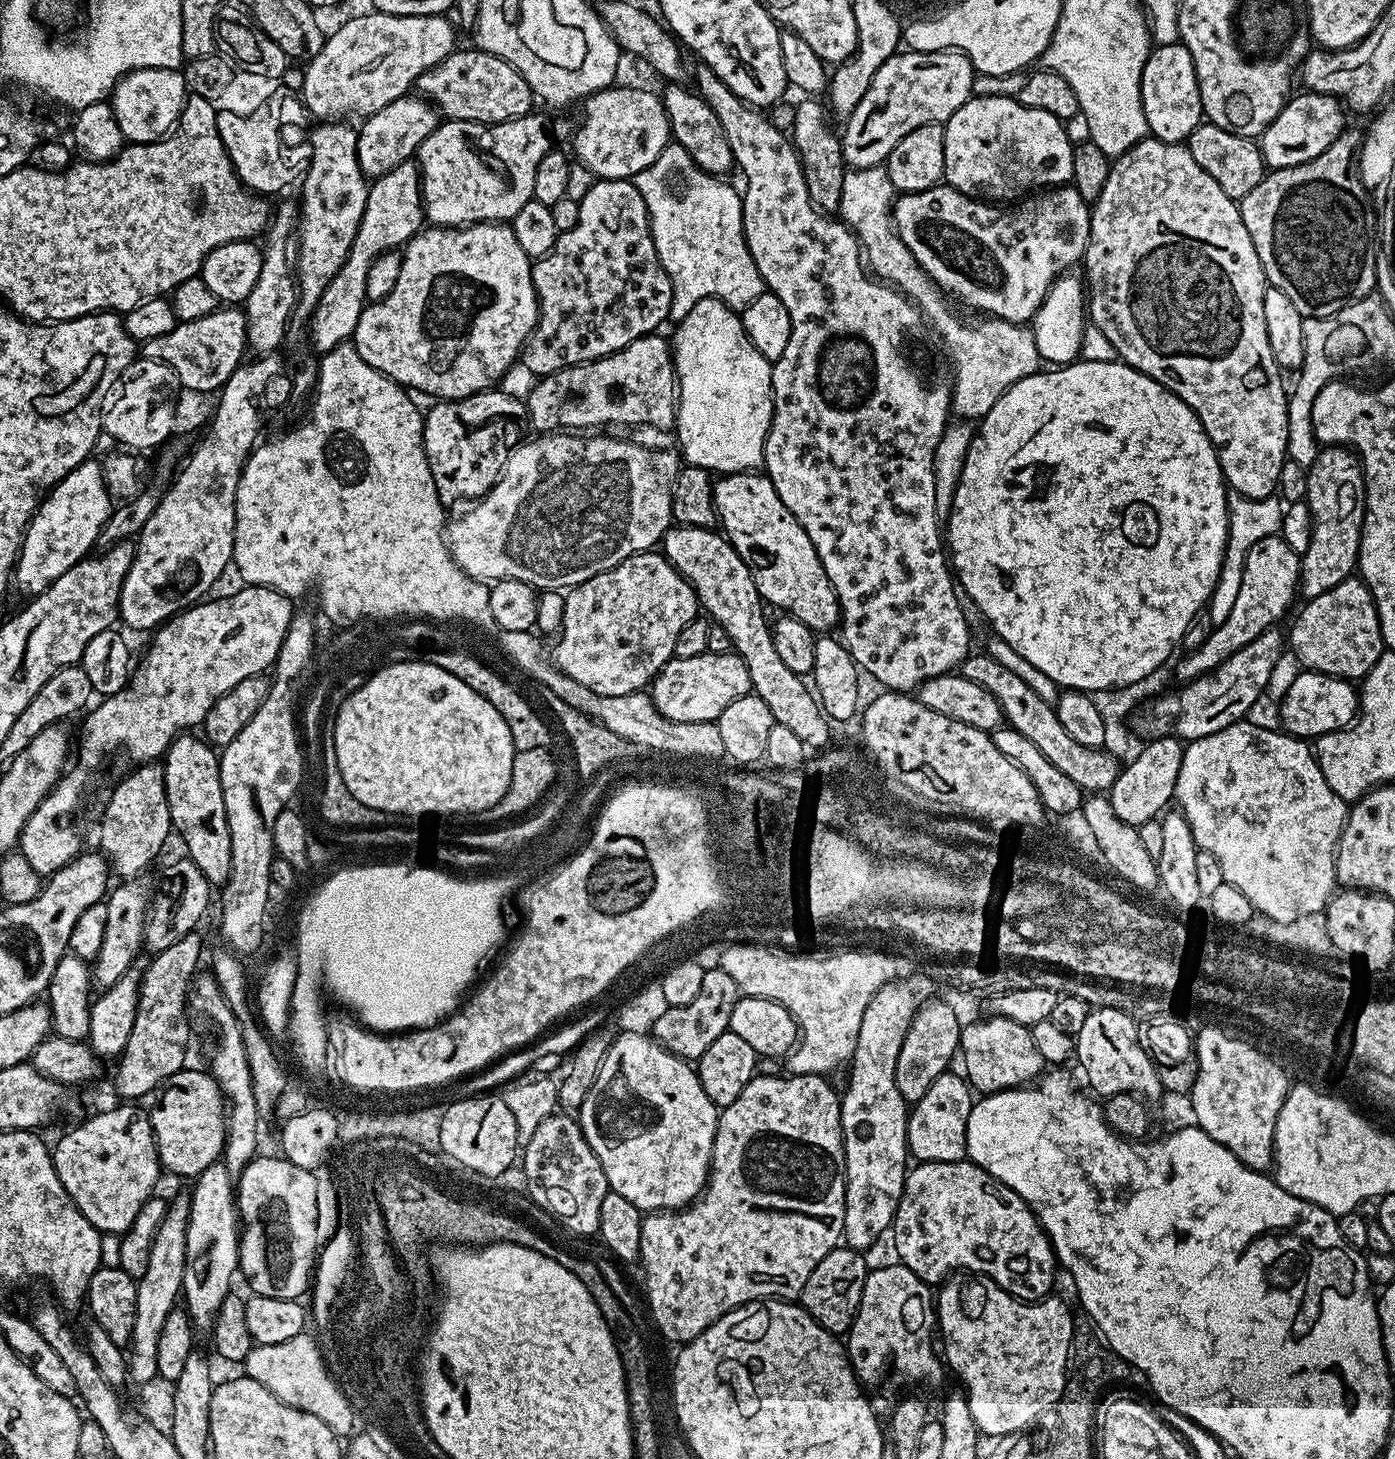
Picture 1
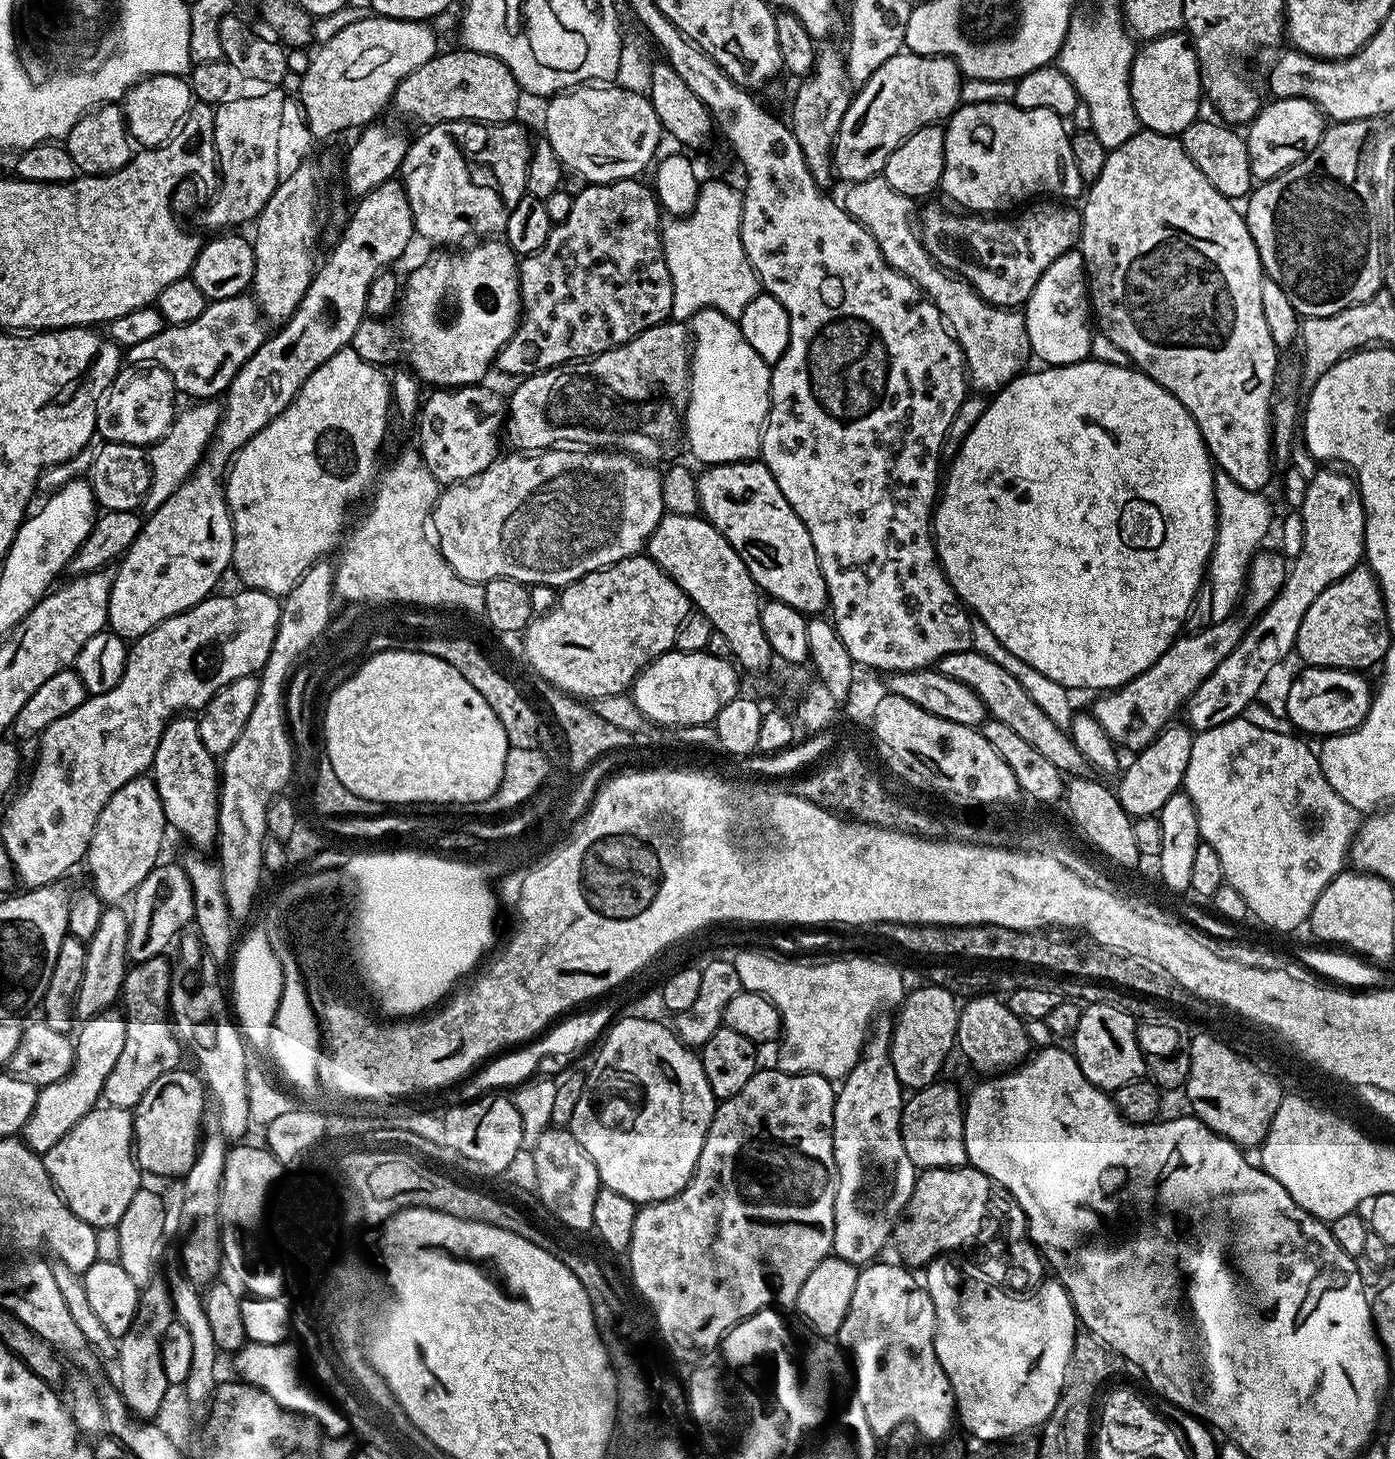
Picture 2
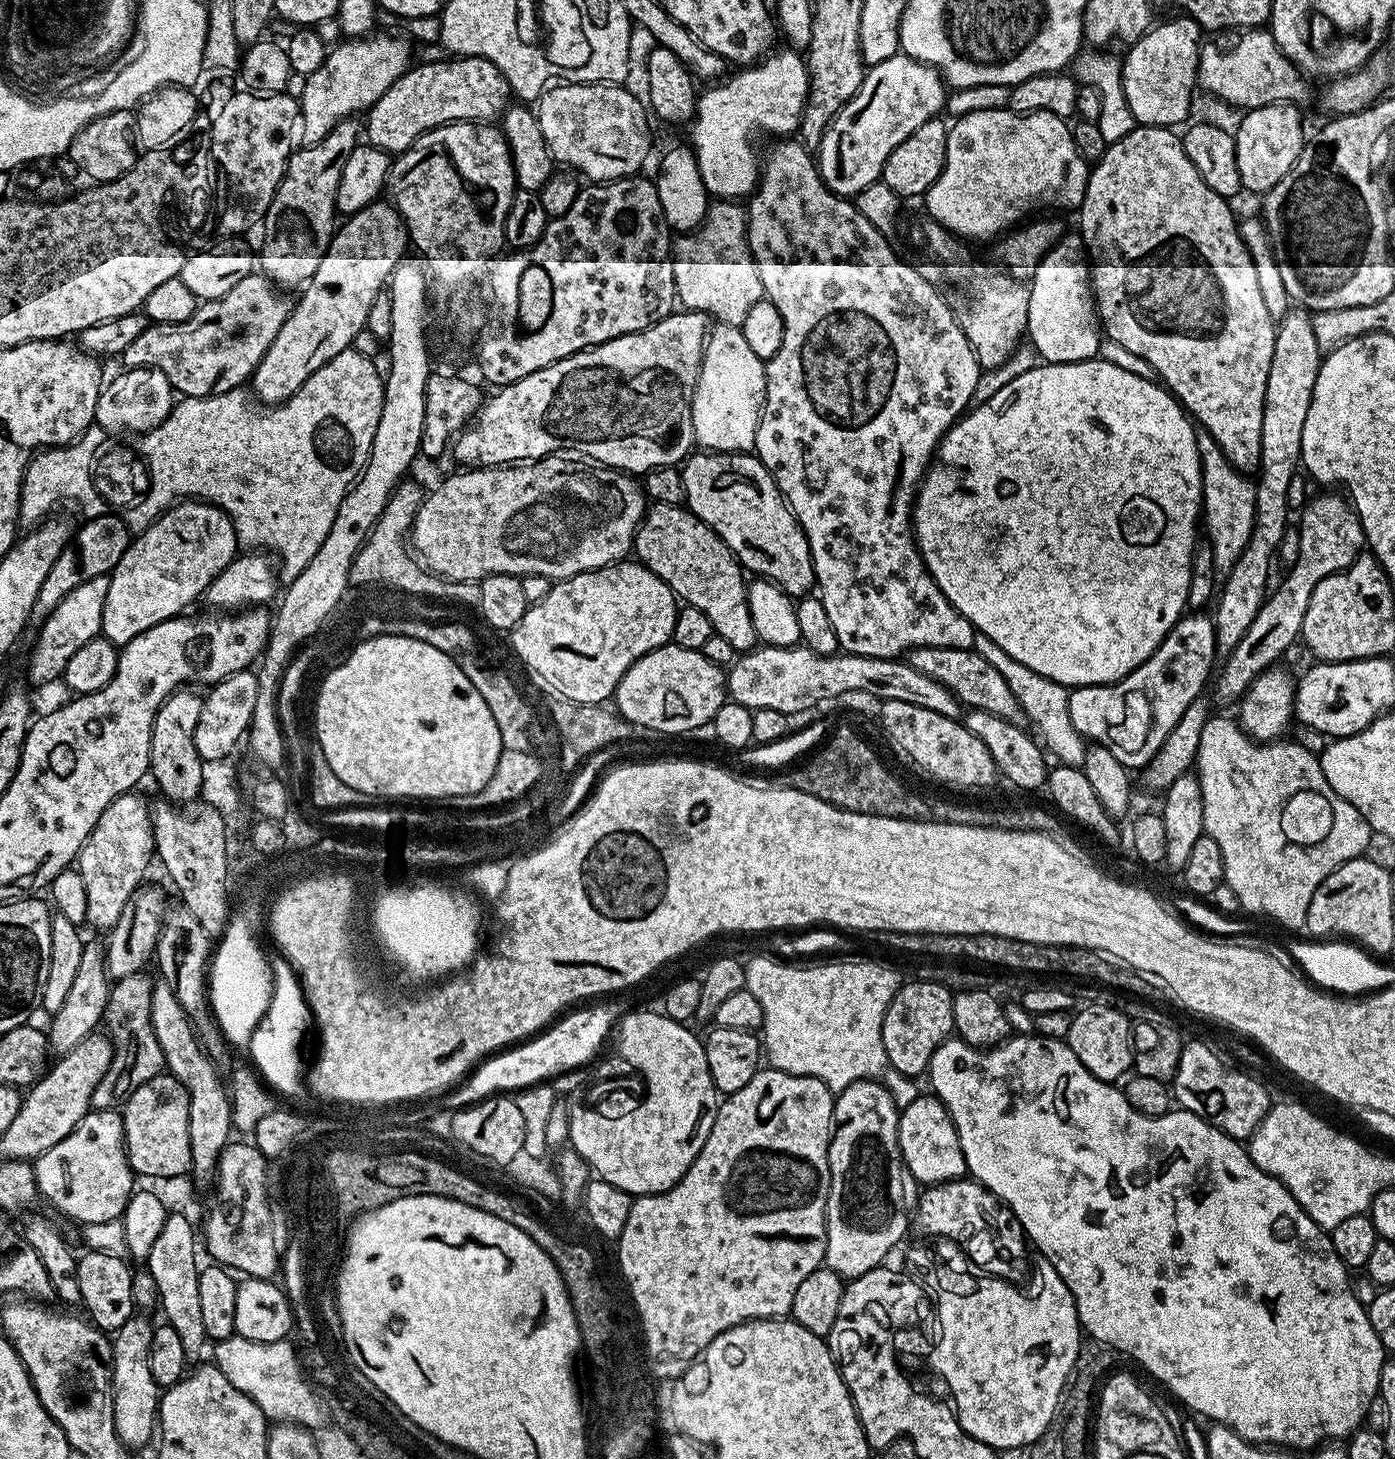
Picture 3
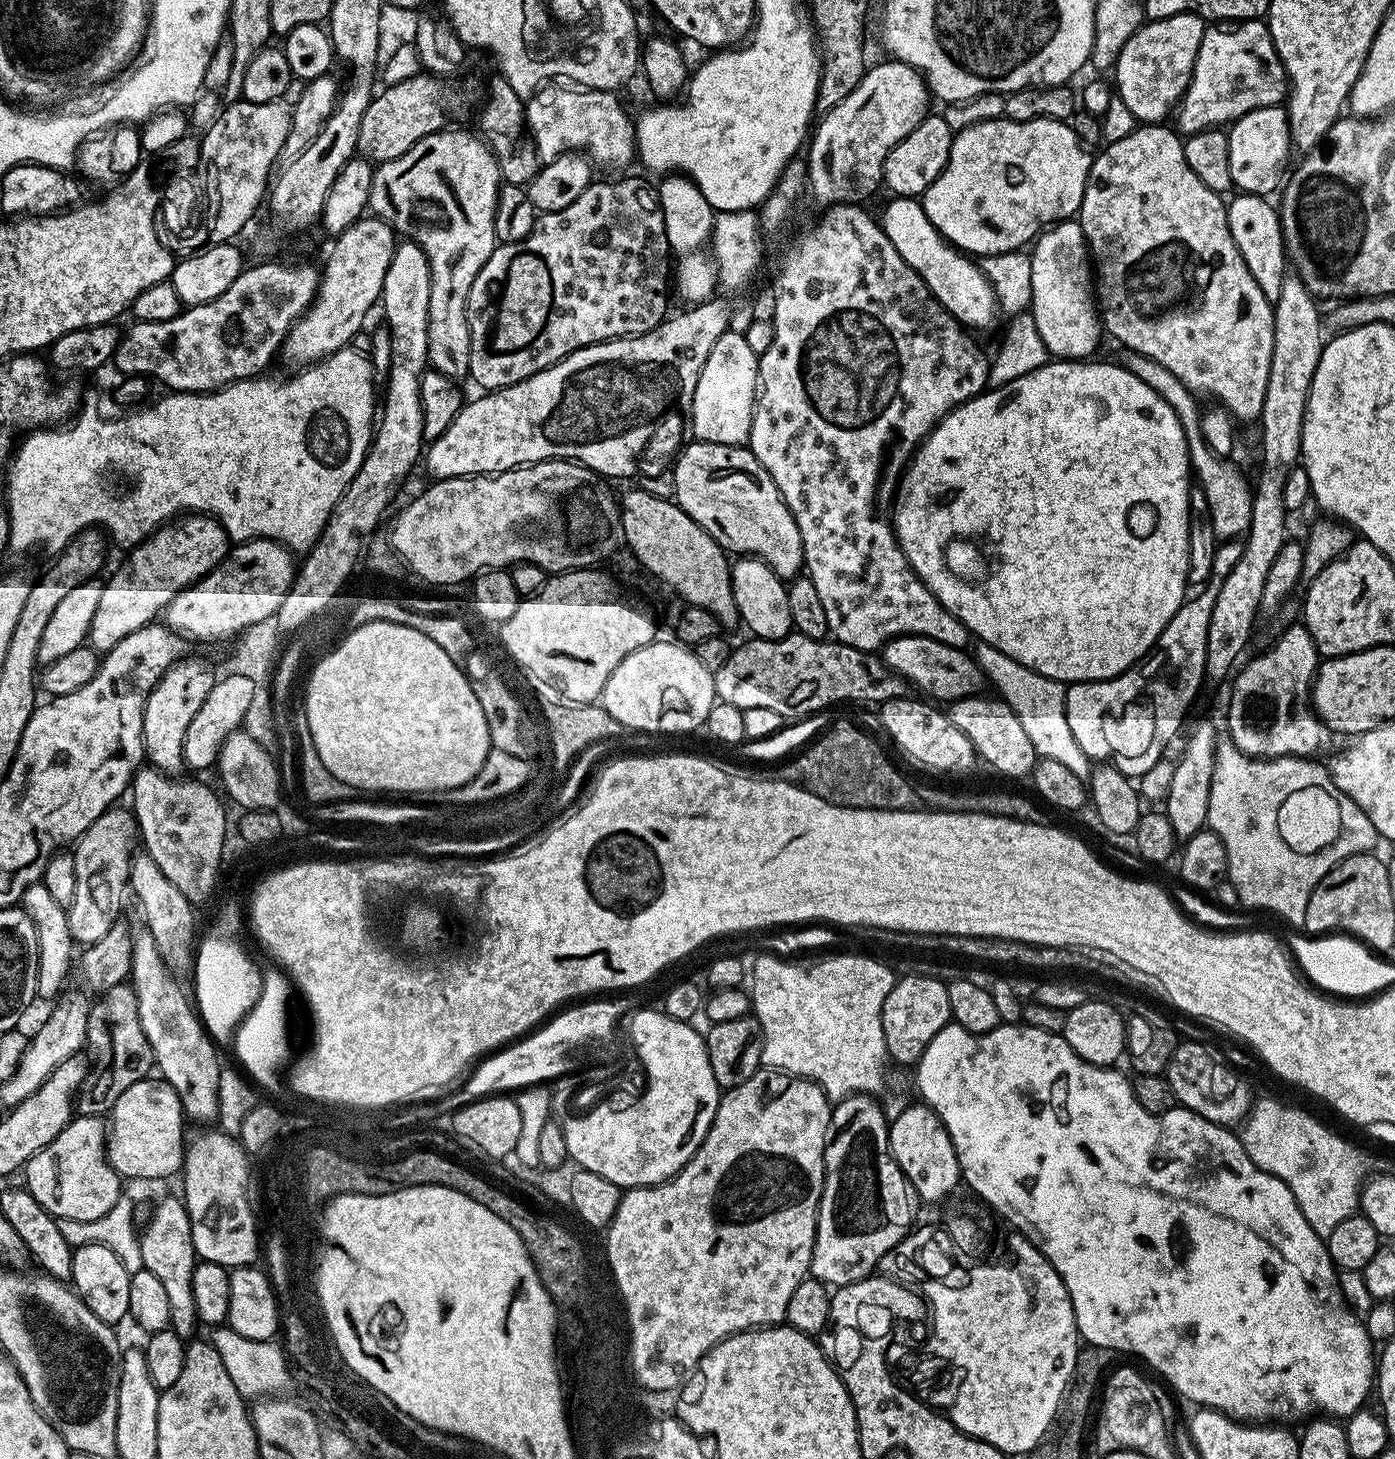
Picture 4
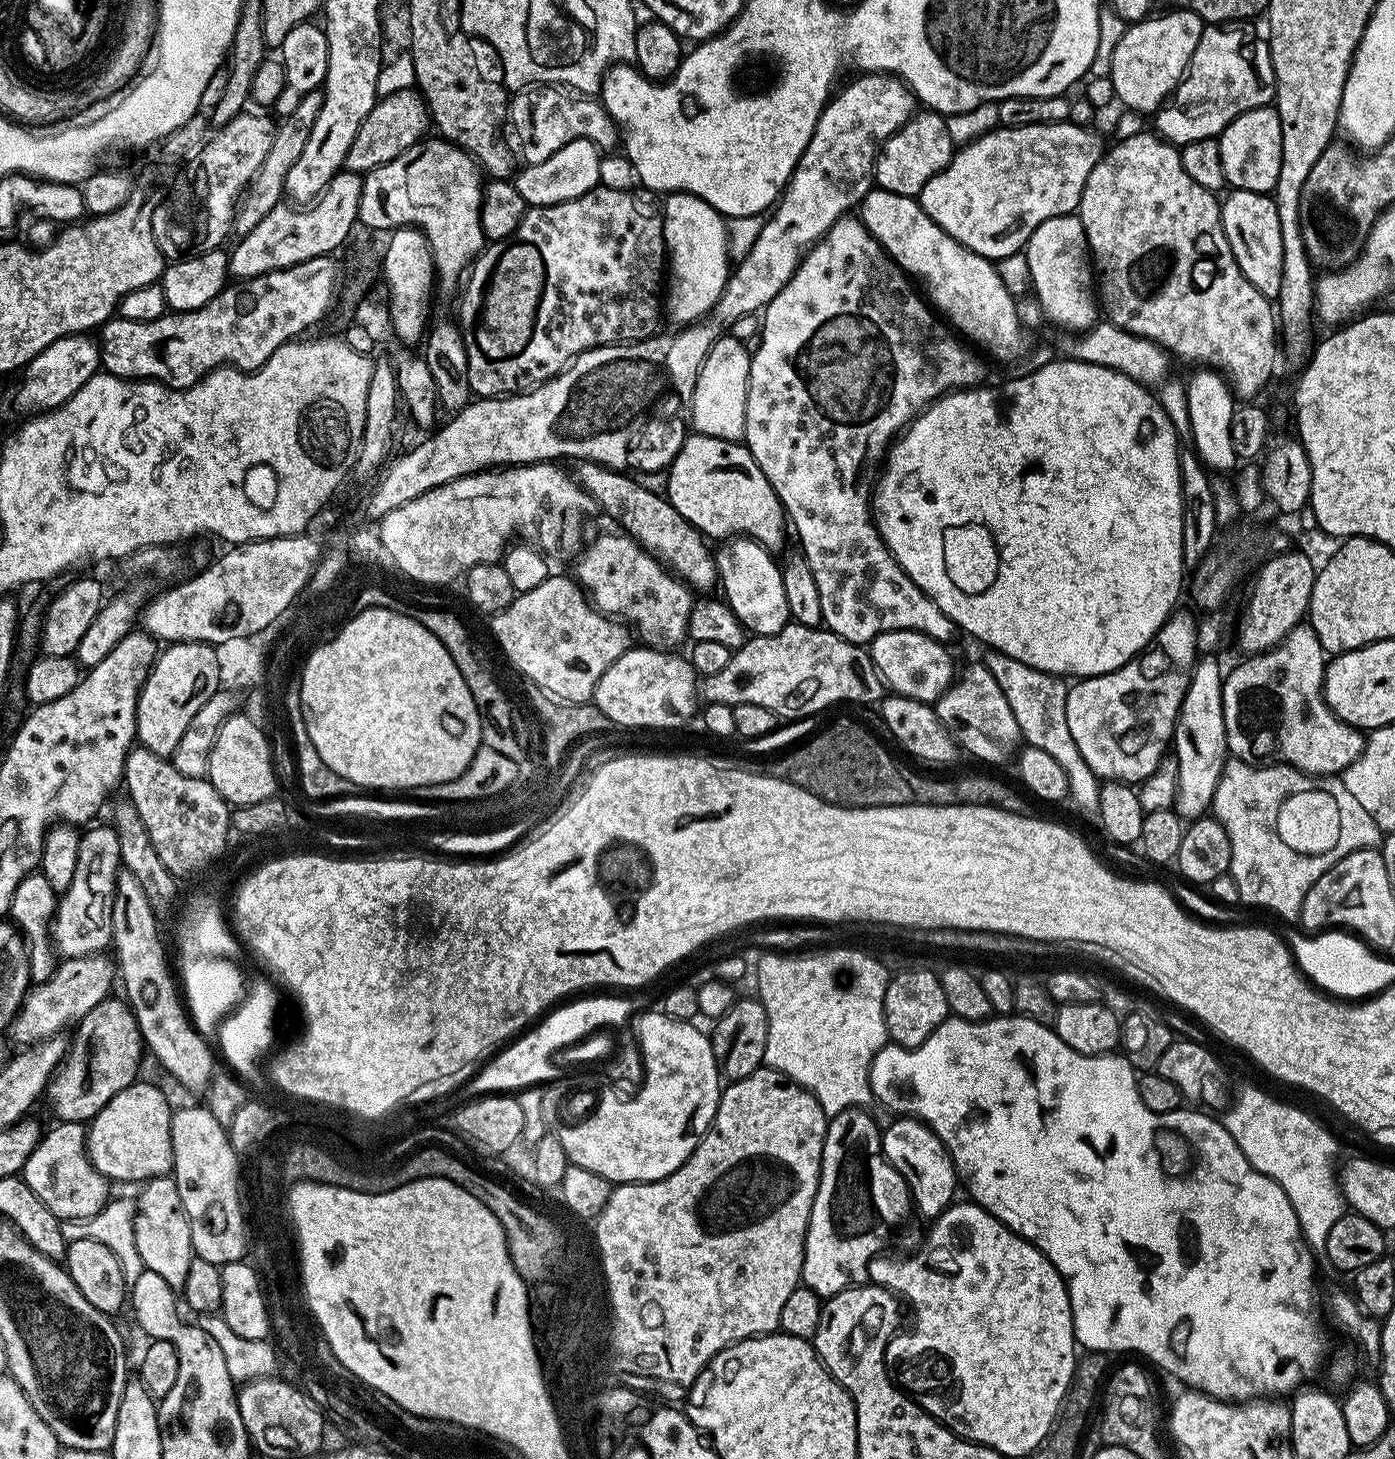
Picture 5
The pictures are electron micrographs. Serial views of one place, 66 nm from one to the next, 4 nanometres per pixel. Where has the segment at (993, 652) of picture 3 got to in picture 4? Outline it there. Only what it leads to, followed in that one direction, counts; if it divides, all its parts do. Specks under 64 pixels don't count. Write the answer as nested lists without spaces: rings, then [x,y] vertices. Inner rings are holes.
[[[979,641],[974,648],[976,663],[983,669],[990,684],[997,688],[995,691],[1005,700],[1015,713],[1019,722],[1025,727],[1037,755],[1043,759],[1060,762],[1067,766],[1080,780],[1087,781],[1091,775],[1092,762],[1070,731],[1069,719],[1066,718],[1065,698],[1067,687],[1063,681],[1046,678],[1029,667],[1022,666],[1006,654],[1002,654],[996,647],[984,641]]]

